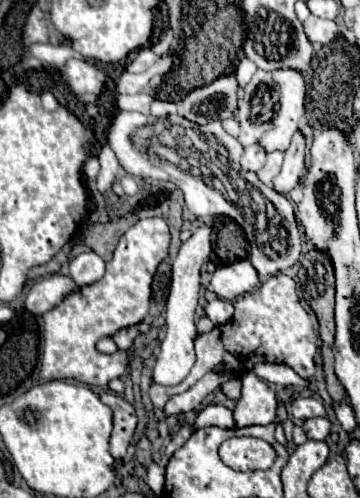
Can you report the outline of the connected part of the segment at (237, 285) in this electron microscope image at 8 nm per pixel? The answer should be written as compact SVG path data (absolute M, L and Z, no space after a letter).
M239 260L215 270L211 278L211 290L223 300L235 300L237 296L251 292L259 284L257 270L249 260Z

